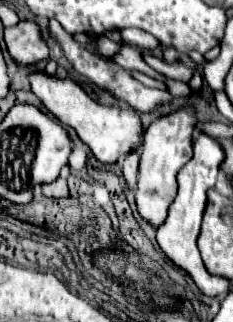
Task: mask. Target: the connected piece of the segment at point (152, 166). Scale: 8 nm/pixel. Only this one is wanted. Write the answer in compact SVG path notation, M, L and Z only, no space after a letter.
M186 106L180 112L164 116L150 124L144 132L144 144L140 150L140 178L136 190L136 208L140 218L144 218L154 228L160 228L168 216L168 208L176 196L176 174L192 156L192 134L194 134L194 112Z

